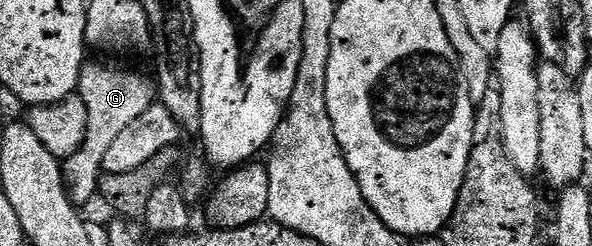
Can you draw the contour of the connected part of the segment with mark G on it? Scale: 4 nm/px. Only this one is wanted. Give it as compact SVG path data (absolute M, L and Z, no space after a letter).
M89 61L81 68L76 94L80 95L83 105L87 105L87 133L81 148L71 158L64 160L63 170L69 200L75 205L82 205L81 203L89 203L93 198L98 198L103 157L107 157L107 149L111 149L115 137L119 137L127 125L132 125L136 119L143 117L143 113L147 113L147 109L155 105L155 83L150 76L148 79L125 67Z

